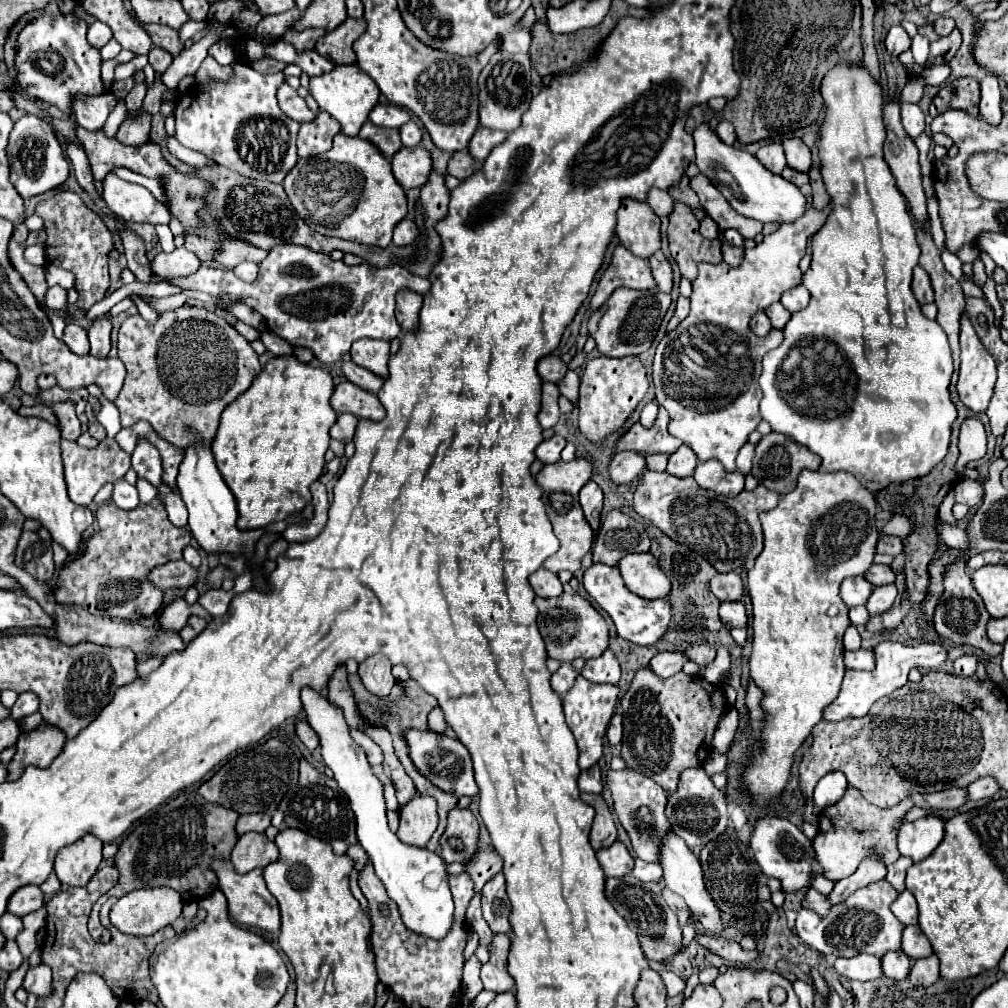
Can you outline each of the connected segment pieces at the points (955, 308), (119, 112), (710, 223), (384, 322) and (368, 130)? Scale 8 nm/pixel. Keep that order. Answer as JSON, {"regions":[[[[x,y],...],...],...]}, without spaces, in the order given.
{"regions":[[[[915,219],[913,223],[917,229],[917,241],[921,245],[919,265],[931,277],[935,289],[935,303],[939,307],[937,321],[949,337],[955,367],[957,367],[959,365],[959,317],[965,307],[965,295],[961,291],[961,283],[949,271],[945,271],[941,263],[939,249],[933,245],[933,237],[931,237],[931,223],[927,221],[925,225],[919,225]]],[[[119,100],[103,127],[103,130],[108,137],[115,137],[121,123],[126,118],[126,114],[127,110],[125,107],[125,102],[123,100]]],[[[705,217],[705,219],[701,221],[701,233],[703,233],[707,239],[717,239],[717,237],[719,237],[717,223],[715,223],[711,217]]],[[[275,245],[259,265],[259,277],[253,283],[241,283],[233,271],[223,267],[201,267],[193,277],[179,277],[171,283],[191,291],[205,291],[219,295],[225,301],[245,301],[267,323],[267,327],[291,343],[293,347],[307,347],[319,363],[343,361],[351,343],[363,337],[393,341],[401,334],[395,317],[395,293],[399,289],[413,289],[425,295],[431,283],[413,275],[405,267],[373,267],[361,263],[355,267],[343,261],[333,261],[325,253],[317,253],[301,245]]],[[[365,121],[365,125],[359,131],[359,137],[377,145],[387,159],[391,159],[401,149],[399,129],[383,129],[383,127],[373,125],[371,121]]]]}

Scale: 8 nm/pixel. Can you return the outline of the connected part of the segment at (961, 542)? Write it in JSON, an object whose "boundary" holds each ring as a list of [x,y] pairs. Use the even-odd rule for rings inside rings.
{"boundary":[[[937,521],[935,531],[943,537],[943,541],[945,541],[949,547],[953,547],[953,549],[957,549],[957,551],[961,551],[961,553],[969,551],[969,537],[967,537],[967,533],[965,533],[963,529],[957,529],[957,527],[951,527],[951,525],[941,525],[941,523]]]}

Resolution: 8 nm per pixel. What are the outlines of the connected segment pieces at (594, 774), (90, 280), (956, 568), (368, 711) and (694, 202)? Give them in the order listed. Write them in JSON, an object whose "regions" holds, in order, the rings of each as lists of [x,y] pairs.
{"regions":[[[[593,765],[587,771],[581,771],[581,775],[579,775],[579,789],[585,791],[585,793],[601,793],[603,791],[599,765]]],[[[59,191],[55,197],[41,201],[35,207],[35,213],[45,219],[47,229],[47,257],[49,263],[63,267],[75,275],[75,289],[79,291],[77,307],[89,311],[91,305],[105,297],[109,289],[107,273],[107,255],[113,249],[113,235],[101,217],[89,209],[77,193]]],[[[957,559],[953,563],[947,565],[947,571],[943,575],[943,595],[937,601],[935,613],[933,613],[933,627],[937,631],[937,635],[951,639],[957,645],[973,645],[977,649],[981,649],[983,653],[987,653],[989,657],[995,657],[1001,653],[1001,645],[995,645],[987,639],[985,633],[985,625],[989,621],[989,613],[983,605],[983,599],[979,597],[979,593],[975,591],[971,577],[965,573],[965,561]]],[[[349,675],[349,685],[351,685],[351,689],[353,689],[353,697],[355,697],[355,703],[357,703],[357,711],[359,711],[359,715],[361,715],[369,725],[385,727],[385,729],[389,729],[389,733],[393,735],[393,747],[395,747],[395,753],[397,753],[399,761],[403,763],[405,771],[409,773],[409,777],[413,779],[413,783],[415,783],[417,791],[419,791],[421,795],[433,795],[433,797],[437,799],[437,805],[439,805],[439,823],[437,830],[426,846],[429,851],[436,852],[439,845],[439,838],[445,831],[447,825],[447,813],[449,813],[453,807],[465,807],[465,805],[463,805],[463,797],[457,797],[457,795],[453,795],[453,793],[439,791],[439,789],[437,789],[429,779],[421,777],[421,773],[417,773],[417,771],[413,769],[413,761],[409,761],[409,747],[405,745],[405,737],[403,737],[403,733],[405,733],[407,729],[421,729],[421,731],[429,731],[427,715],[431,713],[431,709],[433,709],[433,707],[437,707],[437,699],[435,699],[433,695],[425,693],[425,691],[423,691],[423,689],[421,689],[413,679],[395,683],[395,687],[391,689],[389,697],[385,697],[385,699],[381,699],[381,697],[377,697],[377,695],[369,693],[369,691],[363,687],[363,683],[361,683],[361,679],[359,679],[357,675]]],[[[683,175],[681,185],[677,185],[677,187],[671,187],[671,189],[669,189],[669,195],[671,195],[673,199],[677,199],[677,201],[687,203],[689,207],[697,207],[697,209],[701,207],[699,197],[697,197],[697,193],[691,189],[691,185],[689,185],[689,177],[687,177],[687,175]]]]}

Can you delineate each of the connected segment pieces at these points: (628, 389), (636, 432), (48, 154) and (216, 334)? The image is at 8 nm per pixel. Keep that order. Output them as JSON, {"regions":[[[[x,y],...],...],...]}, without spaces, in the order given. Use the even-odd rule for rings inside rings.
{"regions":[[[[601,356],[586,362],[581,377],[581,399],[579,399],[579,431],[581,435],[599,445],[611,433],[621,429],[631,417],[639,401],[645,397],[649,381],[639,357],[625,356],[609,358]]],[[[659,407],[659,417],[655,421],[655,425],[651,429],[645,429],[641,427],[641,423],[635,423],[617,443],[617,449],[619,451],[625,451],[625,449],[633,449],[633,451],[641,451],[645,455],[651,455],[651,453],[673,453],[679,449],[679,445],[683,443],[681,439],[673,437],[669,433],[669,413]]],[[[33,115],[21,117],[15,123],[13,131],[9,133],[7,159],[11,169],[11,183],[23,199],[31,199],[35,195],[57,189],[69,177],[69,161],[61,149],[59,139],[55,137],[53,129],[47,123],[43,123],[39,117]]],[[[183,305],[179,309],[163,311],[157,315],[159,317],[155,323],[143,321],[141,315],[127,317],[119,329],[119,359],[127,367],[125,383],[115,399],[115,405],[121,413],[121,425],[129,427],[139,419],[145,419],[153,425],[159,437],[177,447],[189,445],[193,437],[201,437],[201,441],[205,441],[205,445],[211,447],[219,427],[221,413],[245,389],[249,389],[249,385],[261,371],[259,355],[223,315],[207,311],[205,307]]]]}

